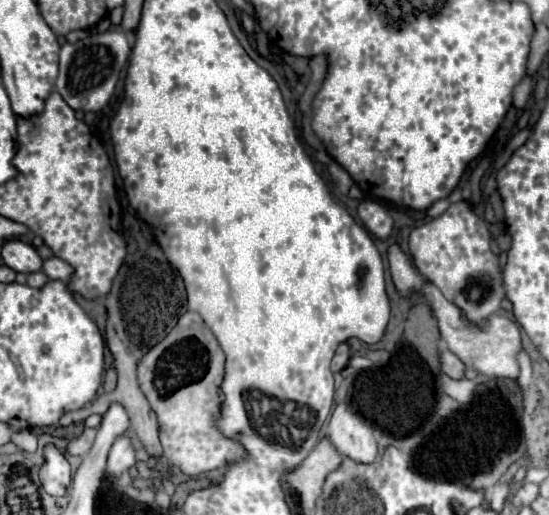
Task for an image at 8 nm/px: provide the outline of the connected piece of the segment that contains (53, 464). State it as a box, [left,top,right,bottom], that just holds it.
[41,445,71,497]

